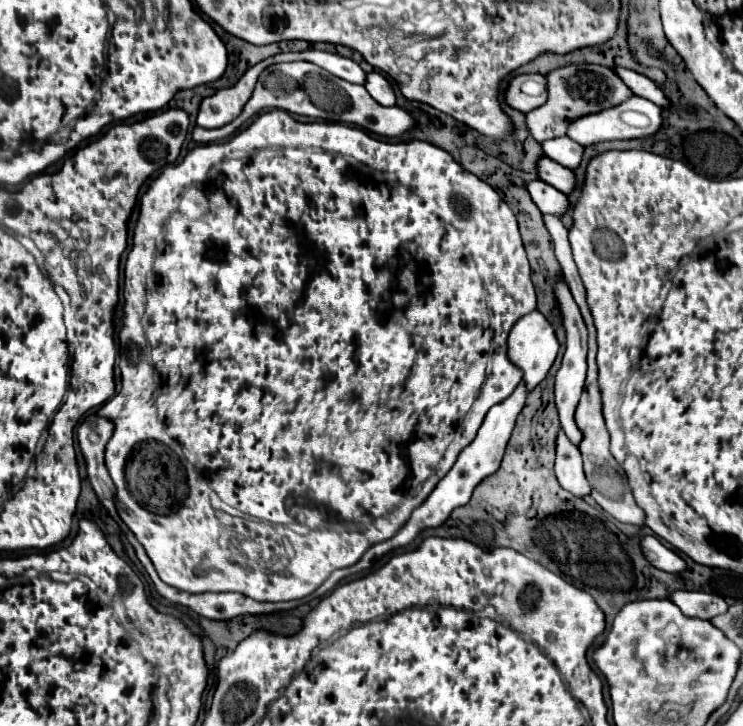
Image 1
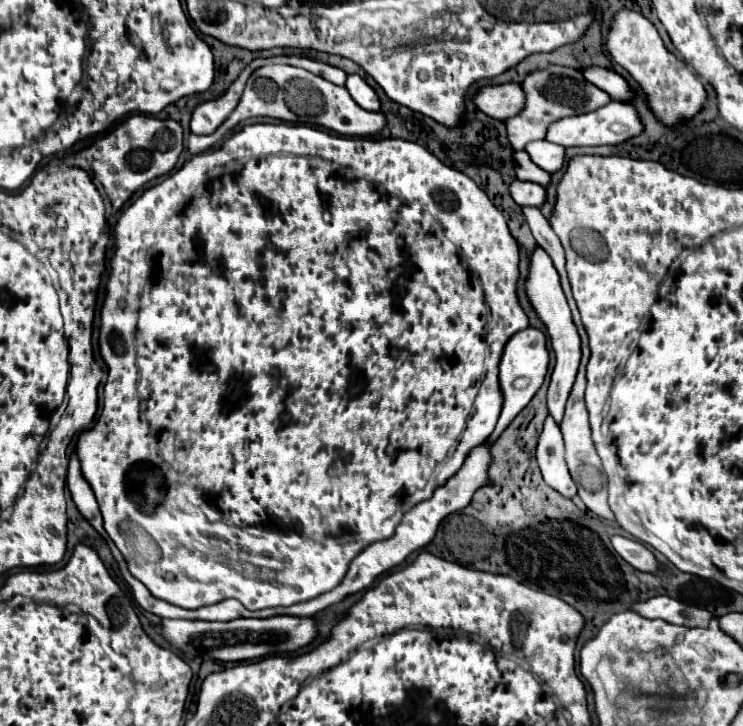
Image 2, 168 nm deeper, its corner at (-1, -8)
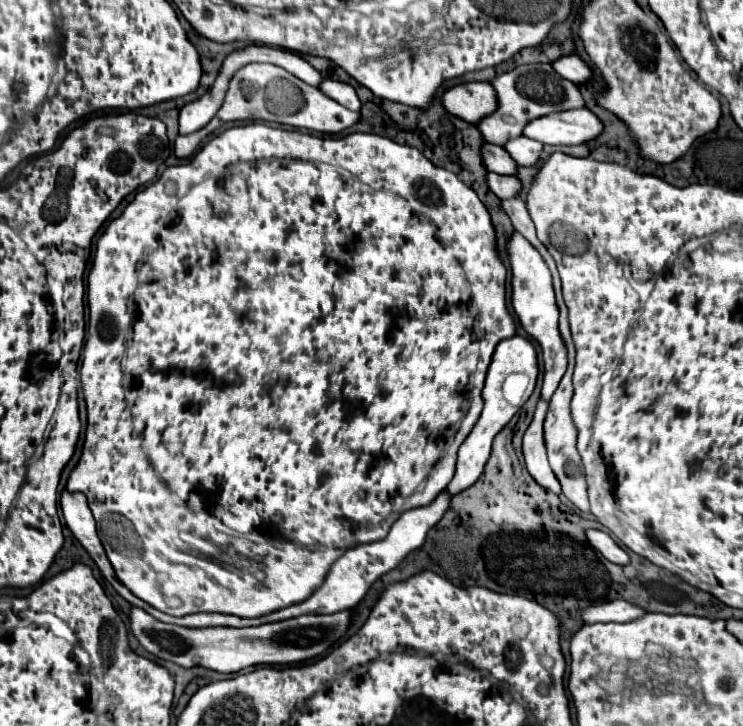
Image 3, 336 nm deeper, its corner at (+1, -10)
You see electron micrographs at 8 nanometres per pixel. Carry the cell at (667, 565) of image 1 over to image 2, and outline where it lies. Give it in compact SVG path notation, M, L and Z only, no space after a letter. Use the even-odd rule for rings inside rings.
M613 536L611 544L621 554L621 558L627 560L633 568L637 568L641 572L657 572L659 570L659 562L657 562L655 554L651 550L647 550L641 542L629 540L623 536Z

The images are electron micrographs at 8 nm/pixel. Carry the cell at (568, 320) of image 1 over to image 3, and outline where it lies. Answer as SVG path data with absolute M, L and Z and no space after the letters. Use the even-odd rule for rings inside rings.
M513 232L511 240L507 242L507 254L509 254L509 264L511 264L511 306L523 326L523 330L533 336L543 352L543 362L545 362L545 374L543 374L543 390L541 396L549 402L553 392L559 386L561 376L565 374L567 368L567 348L559 336L557 330L557 320L559 320L559 310L555 304L555 292L551 284L551 272L545 266L541 254L519 234Z

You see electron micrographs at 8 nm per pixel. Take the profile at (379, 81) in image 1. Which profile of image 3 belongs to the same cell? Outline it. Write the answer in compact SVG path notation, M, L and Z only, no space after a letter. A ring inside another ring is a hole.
M323 80L321 86L317 86L323 94L329 94L329 98L333 98L337 104L349 108L349 110L359 110L361 108L361 102L355 94L355 90L345 84L345 82L335 82L335 80Z

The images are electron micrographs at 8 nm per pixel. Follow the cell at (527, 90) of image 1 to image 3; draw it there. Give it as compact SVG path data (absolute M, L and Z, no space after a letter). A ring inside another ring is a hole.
M487 82L455 84L443 92L441 102L449 114L471 124L477 124L497 108L497 96Z

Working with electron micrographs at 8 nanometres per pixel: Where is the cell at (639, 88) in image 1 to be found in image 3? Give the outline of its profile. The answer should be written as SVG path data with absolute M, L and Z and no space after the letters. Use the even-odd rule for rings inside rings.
M575 54L561 56L551 66L553 66L553 70L557 70L557 74L561 74L565 80L571 80L575 84L581 84L581 82L591 78L589 66L579 56L575 56Z

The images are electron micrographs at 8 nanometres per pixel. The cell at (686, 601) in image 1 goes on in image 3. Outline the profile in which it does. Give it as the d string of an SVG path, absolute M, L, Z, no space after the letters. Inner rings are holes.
M611 600L611 602L601 602L595 606L589 606L581 612L583 624L595 624L595 622L631 622L639 616L643 616L645 610L631 606L629 602L623 600Z

